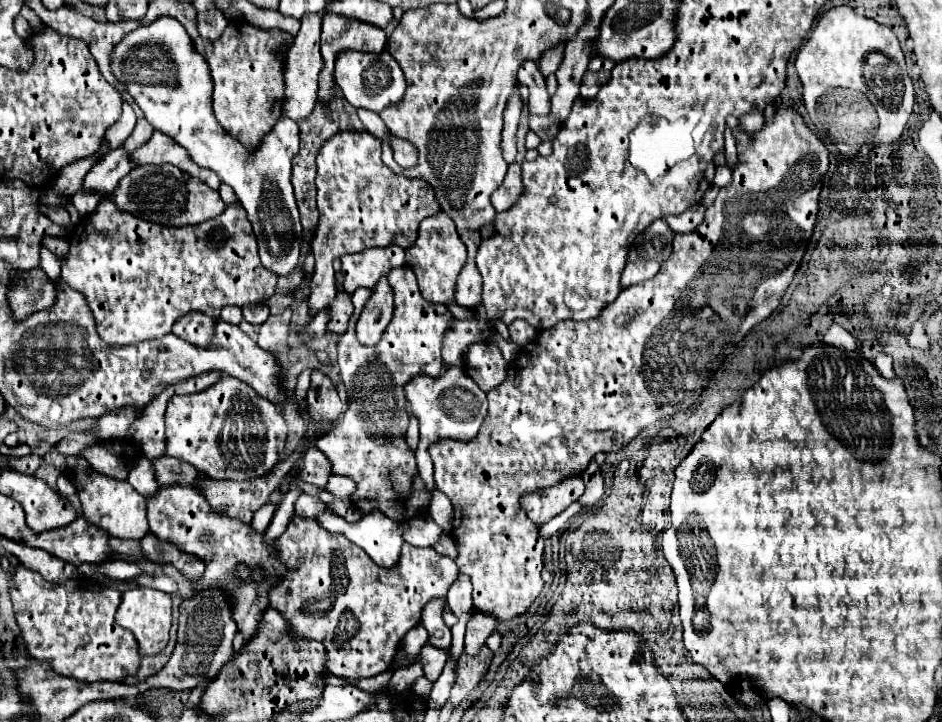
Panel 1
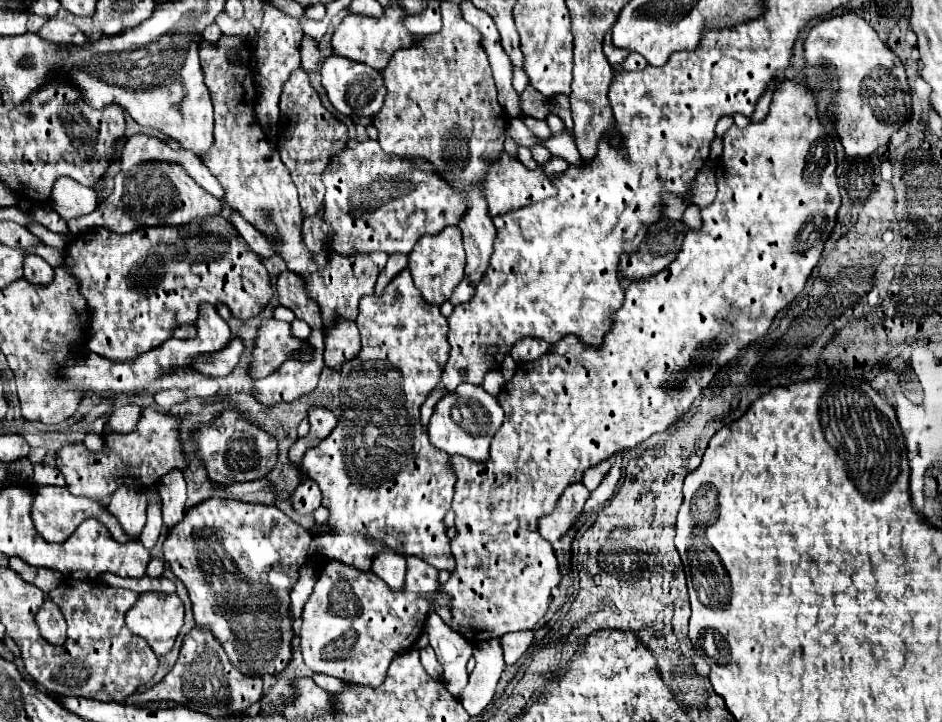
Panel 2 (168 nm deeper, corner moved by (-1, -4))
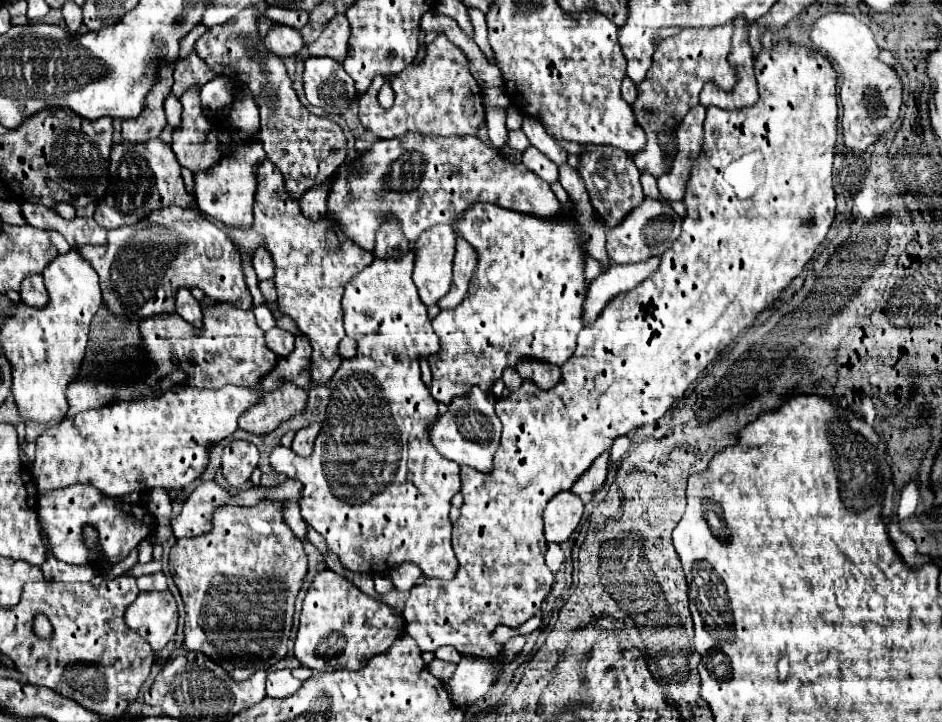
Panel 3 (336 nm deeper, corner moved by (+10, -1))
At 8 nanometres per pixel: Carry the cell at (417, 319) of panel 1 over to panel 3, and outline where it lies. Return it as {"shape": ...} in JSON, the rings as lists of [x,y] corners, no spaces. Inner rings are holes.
{"shape":[[[410,250],[398,260],[374,260],[372,266],[364,268],[356,278],[352,278],[352,282],[348,282],[342,298],[344,328],[346,336],[356,340],[358,356],[344,360],[330,380],[332,396],[314,452],[308,458],[302,458],[290,448],[278,446],[270,454],[270,464],[278,474],[296,478],[304,484],[304,496],[300,502],[302,518],[324,536],[326,548],[340,558],[340,564],[348,572],[374,574],[386,572],[386,568],[390,570],[400,562],[414,562],[428,578],[454,578],[458,562],[450,546],[452,522],[448,512],[452,496],[460,492],[460,466],[446,460],[428,442],[428,422],[436,418],[438,402],[420,380],[420,358],[438,352],[440,342],[432,330],[426,306],[416,294],[412,266]],[[330,430],[336,432],[338,440],[346,442],[334,442]],[[412,438],[420,442],[414,444]]]}

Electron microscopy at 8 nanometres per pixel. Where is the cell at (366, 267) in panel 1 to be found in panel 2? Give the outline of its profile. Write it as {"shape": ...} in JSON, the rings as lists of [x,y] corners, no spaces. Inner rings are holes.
{"shape":[[[223,35],[217,47],[203,43],[199,47],[199,57],[205,85],[211,93],[211,103],[215,109],[215,141],[211,149],[199,159],[225,187],[225,201],[231,205],[231,209],[239,211],[241,217],[255,225],[273,245],[275,253],[287,263],[287,269],[303,279],[309,299],[319,305],[323,327],[329,329],[341,319],[355,321],[357,303],[363,295],[373,293],[375,281],[387,263],[387,253],[375,251],[341,255],[333,251],[333,255],[327,255],[325,265],[317,265],[311,251],[303,243],[303,215],[291,175],[287,173],[287,167],[283,165],[279,155],[271,149],[261,125],[255,121],[255,83],[249,47],[239,37]],[[231,53],[239,55],[243,59],[243,65],[231,67]]]}

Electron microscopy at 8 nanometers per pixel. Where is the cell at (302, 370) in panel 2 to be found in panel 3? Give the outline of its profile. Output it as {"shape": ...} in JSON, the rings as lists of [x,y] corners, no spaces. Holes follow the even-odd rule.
{"shape":[[[298,336],[292,354],[278,358],[270,374],[260,378],[254,388],[222,386],[218,390],[204,390],[184,386],[164,392],[158,398],[120,400],[98,410],[80,412],[74,420],[64,418],[58,426],[44,430],[36,440],[36,458],[32,462],[36,486],[40,490],[56,490],[72,484],[90,484],[112,498],[144,492],[154,486],[166,490],[186,488],[208,466],[206,446],[230,436],[238,428],[238,418],[256,406],[262,396],[282,384],[310,390],[310,356],[312,346],[308,338]]]}

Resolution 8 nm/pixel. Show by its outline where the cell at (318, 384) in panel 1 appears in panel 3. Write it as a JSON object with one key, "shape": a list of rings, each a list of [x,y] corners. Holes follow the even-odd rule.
{"shape":[[[312,422],[308,428],[298,430],[294,436],[294,442],[292,442],[292,448],[296,450],[296,454],[308,456],[314,448],[314,440],[316,440],[318,432],[320,432],[320,422]]]}

